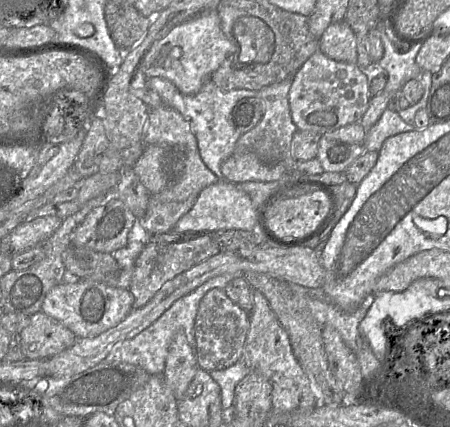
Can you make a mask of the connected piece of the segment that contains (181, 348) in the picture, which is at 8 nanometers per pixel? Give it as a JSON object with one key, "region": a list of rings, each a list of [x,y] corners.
{"region":[[[205,284],[195,290],[193,296],[181,297],[149,327],[133,338],[118,342],[103,362],[128,363],[143,368],[151,375],[161,376],[179,401],[200,368],[197,360],[195,320],[200,301],[211,289],[224,290],[223,287]]]}

